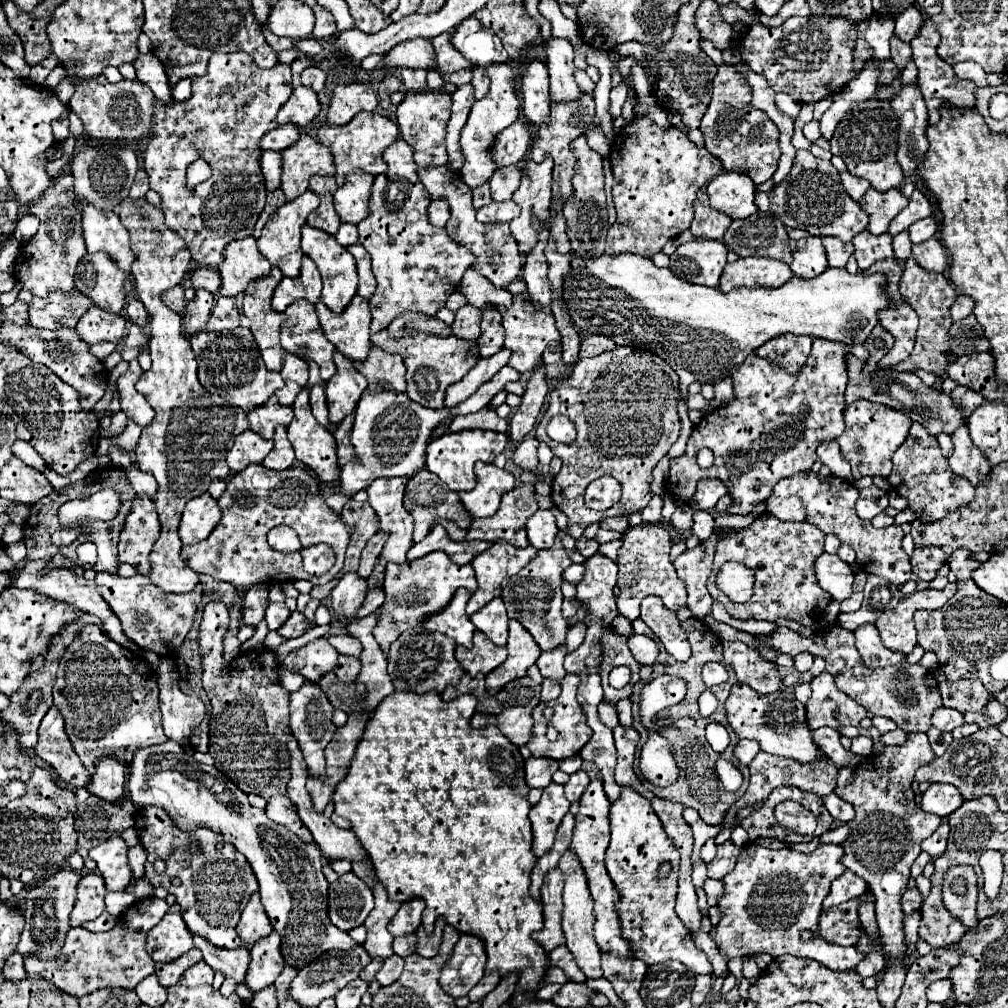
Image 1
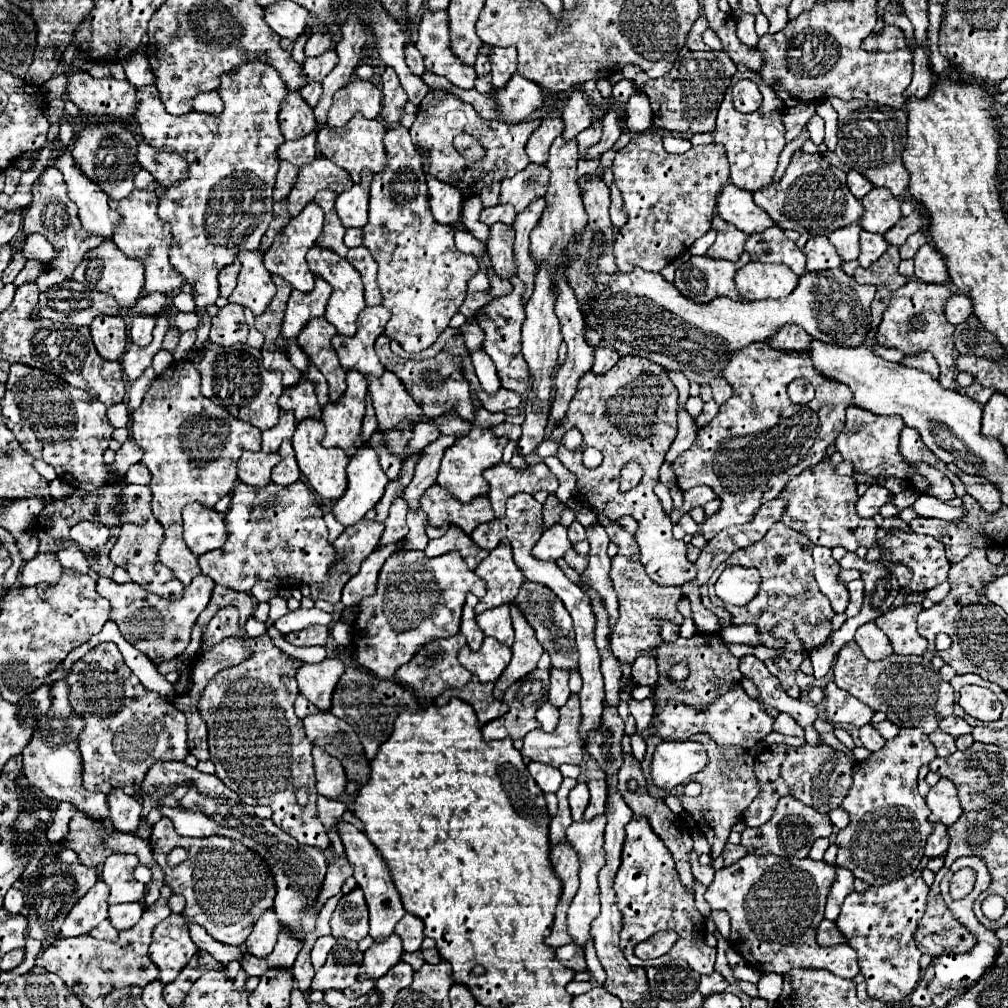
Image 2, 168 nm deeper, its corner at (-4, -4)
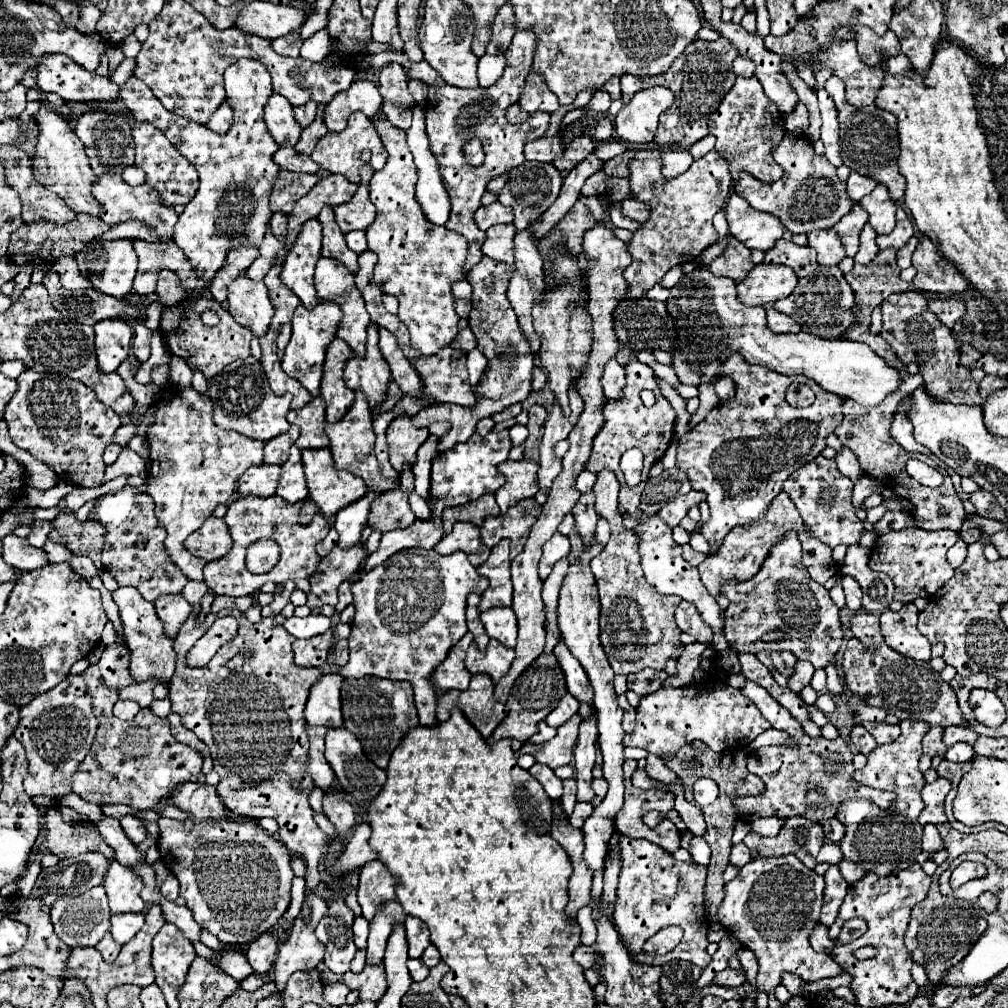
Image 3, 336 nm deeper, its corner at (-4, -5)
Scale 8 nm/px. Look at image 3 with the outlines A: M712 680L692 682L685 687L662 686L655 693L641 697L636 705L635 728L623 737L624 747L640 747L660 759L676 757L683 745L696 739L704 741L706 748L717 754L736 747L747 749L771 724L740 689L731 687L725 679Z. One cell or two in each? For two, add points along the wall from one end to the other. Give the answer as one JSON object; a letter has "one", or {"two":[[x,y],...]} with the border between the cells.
{"A":"one"}

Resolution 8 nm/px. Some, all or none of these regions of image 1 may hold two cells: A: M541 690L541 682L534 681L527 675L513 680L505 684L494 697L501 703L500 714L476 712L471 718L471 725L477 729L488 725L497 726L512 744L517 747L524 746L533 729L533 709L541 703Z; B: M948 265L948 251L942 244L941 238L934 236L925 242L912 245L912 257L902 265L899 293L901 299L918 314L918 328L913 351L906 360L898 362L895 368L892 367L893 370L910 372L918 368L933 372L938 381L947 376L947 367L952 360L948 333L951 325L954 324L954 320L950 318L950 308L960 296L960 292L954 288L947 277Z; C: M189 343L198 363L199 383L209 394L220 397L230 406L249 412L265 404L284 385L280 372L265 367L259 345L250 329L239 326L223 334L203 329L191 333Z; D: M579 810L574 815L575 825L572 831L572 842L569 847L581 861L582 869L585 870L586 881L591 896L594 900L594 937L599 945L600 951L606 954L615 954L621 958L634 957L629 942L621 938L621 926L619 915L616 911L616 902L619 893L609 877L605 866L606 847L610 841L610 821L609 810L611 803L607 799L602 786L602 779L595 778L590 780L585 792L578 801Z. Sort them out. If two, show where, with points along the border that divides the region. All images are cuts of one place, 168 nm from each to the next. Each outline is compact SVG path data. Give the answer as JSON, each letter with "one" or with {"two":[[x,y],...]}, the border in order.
{"A":"one","B":{"two":[[912,256],[925,269],[946,274]]},"C":"one","D":"one"}

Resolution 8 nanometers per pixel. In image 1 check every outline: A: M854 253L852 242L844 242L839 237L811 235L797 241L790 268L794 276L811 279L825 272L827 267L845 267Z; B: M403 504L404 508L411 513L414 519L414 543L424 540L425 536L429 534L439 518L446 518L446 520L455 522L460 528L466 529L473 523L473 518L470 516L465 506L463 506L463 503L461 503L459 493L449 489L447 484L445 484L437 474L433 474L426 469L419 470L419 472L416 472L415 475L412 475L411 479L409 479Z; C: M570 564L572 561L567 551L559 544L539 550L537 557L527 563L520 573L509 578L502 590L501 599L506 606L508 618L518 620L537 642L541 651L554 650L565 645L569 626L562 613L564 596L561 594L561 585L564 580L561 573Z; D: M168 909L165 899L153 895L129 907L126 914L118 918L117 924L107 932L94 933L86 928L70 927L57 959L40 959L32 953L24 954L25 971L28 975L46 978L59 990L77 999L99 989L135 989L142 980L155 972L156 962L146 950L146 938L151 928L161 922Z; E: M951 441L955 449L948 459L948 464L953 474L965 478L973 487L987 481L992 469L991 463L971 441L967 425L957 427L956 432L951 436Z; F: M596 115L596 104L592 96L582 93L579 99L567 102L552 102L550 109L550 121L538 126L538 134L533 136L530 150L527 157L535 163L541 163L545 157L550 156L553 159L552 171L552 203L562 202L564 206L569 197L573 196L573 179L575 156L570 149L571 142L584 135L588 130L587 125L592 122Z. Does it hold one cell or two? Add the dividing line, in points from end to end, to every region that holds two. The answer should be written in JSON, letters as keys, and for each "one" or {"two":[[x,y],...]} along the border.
{"A":{"two":[[822,238],[821,243],[828,266]]},"B":"one","C":"one","D":"one","E":"one","F":"one"}

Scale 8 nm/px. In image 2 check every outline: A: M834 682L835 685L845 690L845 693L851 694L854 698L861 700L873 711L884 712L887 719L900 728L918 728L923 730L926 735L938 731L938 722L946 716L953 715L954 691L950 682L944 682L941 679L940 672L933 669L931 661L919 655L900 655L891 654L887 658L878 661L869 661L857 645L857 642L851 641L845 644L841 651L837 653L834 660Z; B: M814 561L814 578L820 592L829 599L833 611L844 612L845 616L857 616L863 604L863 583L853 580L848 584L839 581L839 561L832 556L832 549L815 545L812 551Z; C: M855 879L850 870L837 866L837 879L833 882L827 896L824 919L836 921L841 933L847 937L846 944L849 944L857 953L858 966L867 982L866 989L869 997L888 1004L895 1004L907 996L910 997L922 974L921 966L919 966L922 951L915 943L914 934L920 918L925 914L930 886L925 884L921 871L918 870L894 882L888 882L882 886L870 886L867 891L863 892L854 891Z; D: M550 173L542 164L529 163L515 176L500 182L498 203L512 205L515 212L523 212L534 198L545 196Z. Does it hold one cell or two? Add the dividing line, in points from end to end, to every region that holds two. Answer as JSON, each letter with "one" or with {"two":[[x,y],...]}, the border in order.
{"A":"one","B":{"two":[[848,584],[846,587],[849,599],[844,611]]},"C":{"two":[[853,891],[843,900],[836,920]]},"D":"one"}

